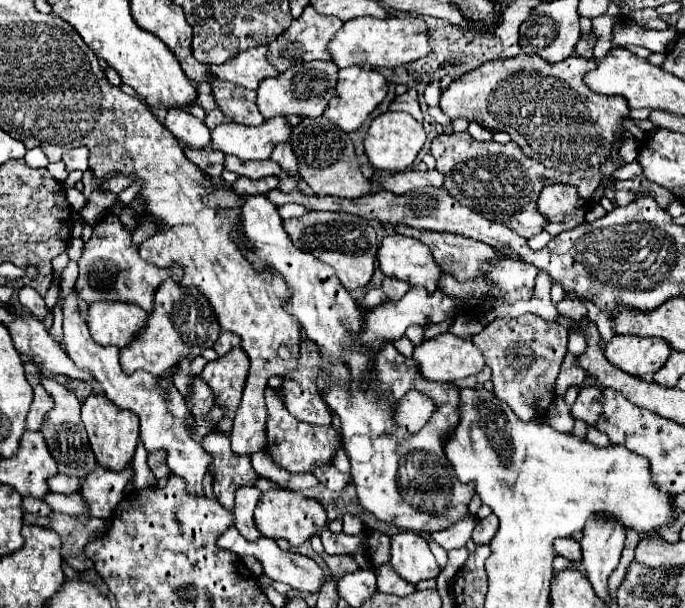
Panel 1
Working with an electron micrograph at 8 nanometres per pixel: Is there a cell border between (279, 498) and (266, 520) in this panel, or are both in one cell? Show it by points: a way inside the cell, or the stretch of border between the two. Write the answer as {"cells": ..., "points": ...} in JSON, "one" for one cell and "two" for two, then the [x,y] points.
{"cells":"one","points":[[276,510]]}

